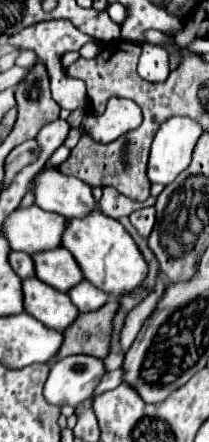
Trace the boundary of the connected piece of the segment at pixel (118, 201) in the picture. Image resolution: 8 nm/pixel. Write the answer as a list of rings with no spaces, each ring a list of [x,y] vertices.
[[[104,187],[104,195],[102,195],[102,199],[98,201],[98,209],[100,209],[104,215],[108,215],[108,217],[118,219],[118,217],[130,215],[132,211],[142,209],[142,207],[146,207],[146,205],[154,205],[154,201],[156,201],[154,197],[148,197],[146,201],[138,203],[138,201],[134,201],[134,199],[122,195],[122,193],[118,193],[114,187]]]

